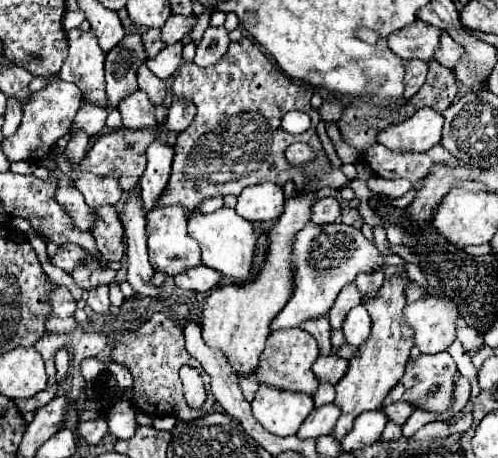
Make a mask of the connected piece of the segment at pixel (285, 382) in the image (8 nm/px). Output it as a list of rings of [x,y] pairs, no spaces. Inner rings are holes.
[[[277,329],[267,337],[265,349],[259,359],[259,367],[255,369],[255,377],[259,385],[269,385],[275,389],[285,389],[293,393],[305,393],[313,395],[317,391],[319,381],[315,379],[311,365],[319,357],[319,347],[317,341],[305,333],[303,329]]]

